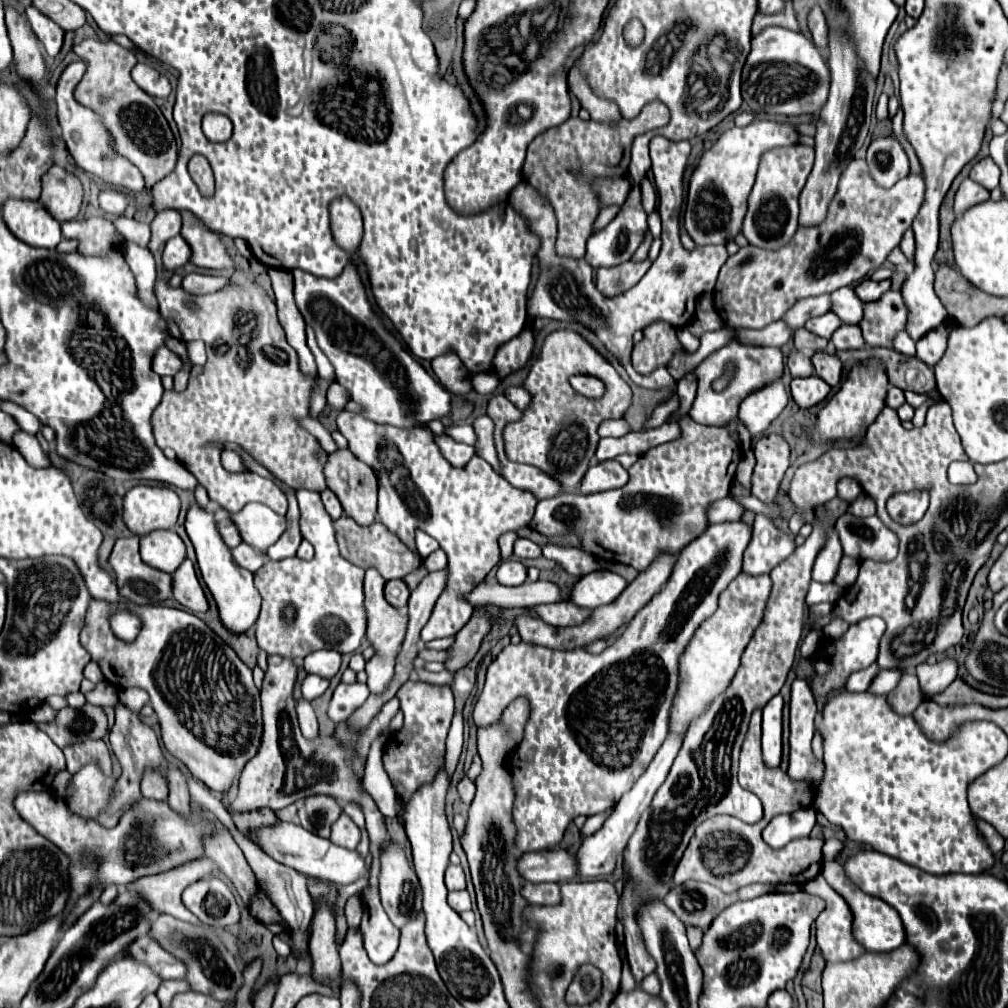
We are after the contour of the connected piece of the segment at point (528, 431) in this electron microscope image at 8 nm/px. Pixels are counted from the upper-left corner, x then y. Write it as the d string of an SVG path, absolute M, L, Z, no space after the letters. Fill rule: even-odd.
M559 329L545 337L523 387L529 391L531 403L523 409L521 419L517 423L509 423L503 431L507 457L517 463L535 465L547 475L553 475L561 487L575 489L589 467L589 459L595 455L599 423L625 415L631 405L631 387L587 339L569 329ZM571 375L593 375L601 379L605 383L605 395L601 399L585 399L569 385Z

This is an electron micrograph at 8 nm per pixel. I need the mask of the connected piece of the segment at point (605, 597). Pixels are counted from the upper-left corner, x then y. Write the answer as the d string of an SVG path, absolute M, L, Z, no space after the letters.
M595 571L581 577L569 591L569 601L577 607L595 609L615 601L621 591L627 587L627 581L621 575L611 571Z

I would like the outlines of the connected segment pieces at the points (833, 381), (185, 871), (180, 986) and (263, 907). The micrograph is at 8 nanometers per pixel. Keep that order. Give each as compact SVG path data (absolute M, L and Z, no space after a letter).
M819 351L811 357L813 361L813 367L815 367L815 373L825 381L829 383L831 387L835 387L841 379L841 361L837 355L829 355L829 351Z
M197 859L165 873L135 879L127 885L127 889L137 891L137 895L145 895L153 911L169 913L181 921L199 923L199 919L181 905L181 893L189 883L211 875L211 871L215 871L215 863L211 859Z
M177 979L177 981L163 981L161 987L159 987L159 1001L161 1001L161 1005L167 1007L169 1001L171 1001L171 997L173 997L175 993L181 993L181 991L189 991L187 981L183 981L183 979Z
M259 891L257 893L257 897L253 899L253 915L259 919L259 921L263 921L263 923L277 923L277 921L281 921L281 915L277 913L277 909L271 905L271 901L265 897L265 893L263 891Z

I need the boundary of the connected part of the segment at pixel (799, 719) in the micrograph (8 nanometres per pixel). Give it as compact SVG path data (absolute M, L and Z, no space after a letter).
M797 679L791 685L791 753L787 774L791 779L809 779L817 785L821 783L823 763L815 759L811 751L811 739L815 735L813 719L817 715L815 697L805 679Z

